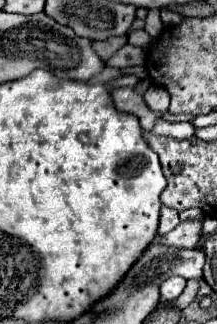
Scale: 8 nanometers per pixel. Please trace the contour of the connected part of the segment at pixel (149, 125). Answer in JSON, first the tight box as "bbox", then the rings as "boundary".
{"bbox":[111,89,157,131],"boundary":[[[113,89],[111,91],[111,99],[113,99],[113,105],[115,105],[117,111],[135,115],[145,131],[153,129],[157,115],[145,105],[143,95],[135,93],[133,89]]]}

